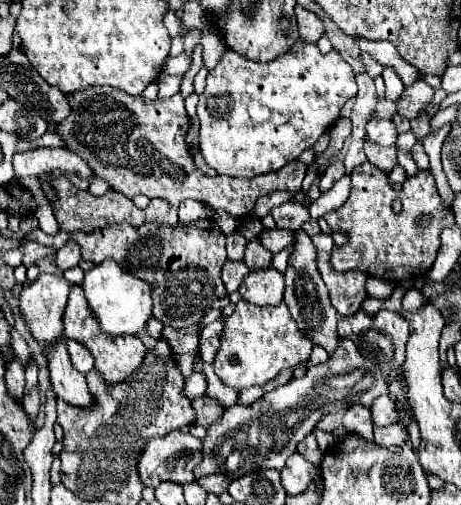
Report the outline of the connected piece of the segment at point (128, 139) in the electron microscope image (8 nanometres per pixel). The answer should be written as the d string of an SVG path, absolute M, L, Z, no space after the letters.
M90 86L66 94L66 100L70 104L70 114L56 126L58 136L64 140L64 148L82 156L94 176L128 198L144 194L148 198L164 198L172 206L178 206L184 198L192 198L212 208L224 208L234 218L242 218L252 214L258 196L274 190L300 190L306 174L304 164L290 162L278 172L268 172L250 180L204 176L194 166L184 144L188 114L180 94L146 102L142 96L130 96L112 86Z

